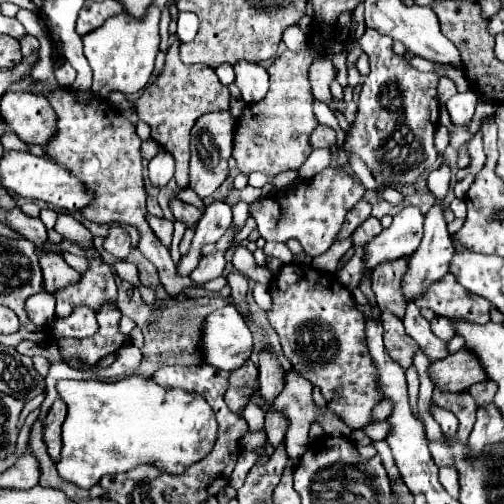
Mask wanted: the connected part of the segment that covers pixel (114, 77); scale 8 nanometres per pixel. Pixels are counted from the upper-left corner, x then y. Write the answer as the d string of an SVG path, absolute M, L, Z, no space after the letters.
M154 5L146 9L146 15L142 19L130 17L126 11L122 15L112 15L106 19L106 23L82 37L84 43L84 55L92 67L94 83L92 91L100 97L106 97L110 91L122 91L122 93L136 93L146 87L152 69L154 59L158 55L160 45L159 22L162 11Z

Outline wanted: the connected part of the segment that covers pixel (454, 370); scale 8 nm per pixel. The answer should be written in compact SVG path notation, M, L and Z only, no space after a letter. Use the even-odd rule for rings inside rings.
M460 349L454 355L448 355L446 359L438 359L430 363L428 375L434 383L434 387L442 391L466 391L474 383L486 381L486 373L480 367L480 363L474 359L474 355L466 349Z

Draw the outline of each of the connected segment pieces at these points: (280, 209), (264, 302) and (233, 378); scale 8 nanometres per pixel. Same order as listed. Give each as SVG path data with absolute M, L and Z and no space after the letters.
M324 169L308 185L298 187L284 193L274 193L262 201L254 201L250 205L250 213L258 221L258 231L266 241L286 243L288 239L298 239L304 251L312 257L322 255L334 243L344 215L350 207L354 207L364 193L364 185L344 169Z
M256 283L256 287L254 287L254 299L256 299L256 303L258 303L262 309L268 311L268 307L270 307L270 303L272 303L272 295L270 295L268 287Z
M248 359L242 367L238 367L238 371L230 373L228 379L228 389L226 389L226 403L234 413L242 413L244 405L248 403L248 397L252 393L254 387L258 387L258 369L252 363L252 359Z

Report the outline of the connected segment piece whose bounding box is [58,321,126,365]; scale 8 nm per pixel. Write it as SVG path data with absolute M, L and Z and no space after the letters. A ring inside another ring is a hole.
M102 321L96 335L86 337L86 339L74 339L74 337L60 339L58 349L60 349L60 355L64 355L66 359L80 357L82 363L92 365L98 359L102 359L104 355L118 351L124 339L126 337L118 331L116 323Z

